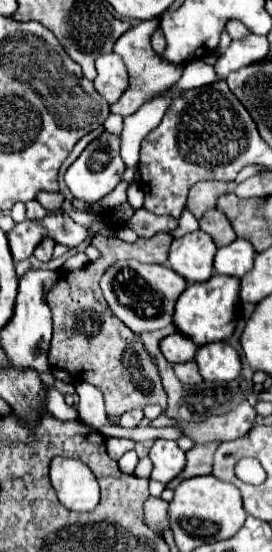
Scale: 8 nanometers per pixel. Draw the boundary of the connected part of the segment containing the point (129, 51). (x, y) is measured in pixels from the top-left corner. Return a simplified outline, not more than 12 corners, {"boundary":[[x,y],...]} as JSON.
{"boundary":[[159,20],[123,34],[113,52],[129,88],[111,112],[129,116],[179,80],[183,66],[151,48]]}

